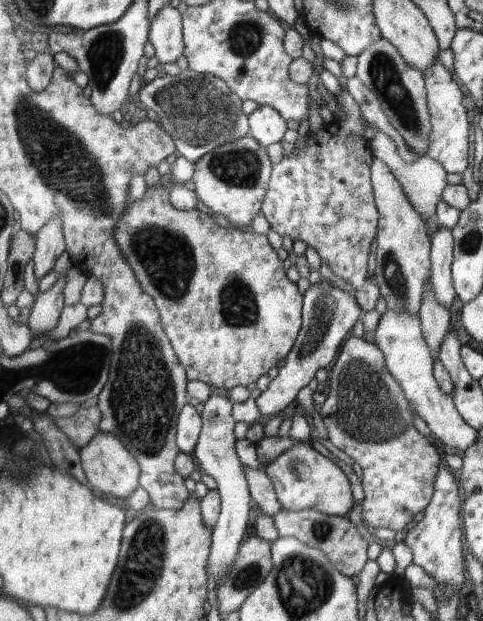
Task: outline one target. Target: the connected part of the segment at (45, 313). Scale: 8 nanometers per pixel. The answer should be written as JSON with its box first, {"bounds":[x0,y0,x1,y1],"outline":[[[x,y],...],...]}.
{"bounds":[28,273,67,339],"outline":[[[60,273],[59,281],[53,287],[45,292],[39,291],[35,296],[28,324],[33,339],[51,333],[57,327],[65,305],[63,295],[65,286],[67,286],[67,273]]]}

